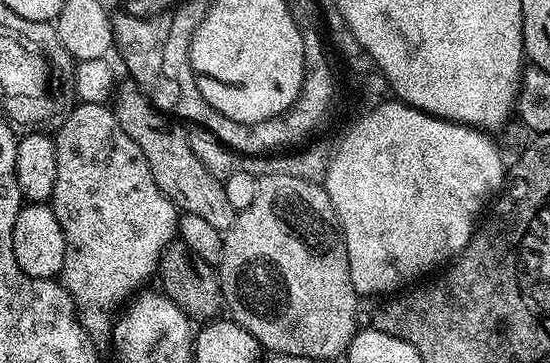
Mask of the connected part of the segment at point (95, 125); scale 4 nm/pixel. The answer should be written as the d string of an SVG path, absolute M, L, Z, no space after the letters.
M76 103L74 107L71 113L68 111L62 117L63 125L60 126L59 133L54 133L53 136L57 150L57 182L53 186L49 203L51 209L57 214L57 222L61 222L61 230L65 234L65 262L61 273L61 283L71 295L71 299L75 301L77 316L82 320L84 328L92 334L98 334L98 332L108 331L109 317L112 315L111 307L118 302L119 296L125 295L133 288L140 289L143 286L141 284L145 283L150 276L152 279L156 275L159 258L165 246L169 246L171 241L176 239L180 213L173 201L157 186L157 182L153 182L153 174L149 171L149 162L145 162L145 154L141 154L141 146L137 146L137 142L133 142L133 138L129 138L129 134L121 130L114 111L107 104Z

